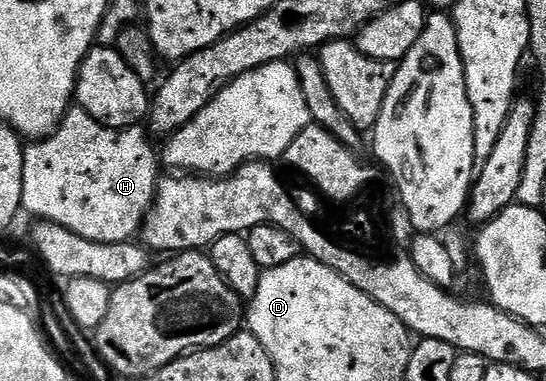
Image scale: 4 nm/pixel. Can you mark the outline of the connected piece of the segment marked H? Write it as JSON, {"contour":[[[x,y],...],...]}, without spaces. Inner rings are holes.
{"contour":[[[71,108],[62,123],[41,140],[34,140],[23,149],[22,210],[35,214],[35,219],[55,222],[84,240],[97,242],[129,242],[142,229],[142,221],[154,203],[160,181],[160,158],[146,143],[148,134],[141,125],[128,130],[113,130],[88,116],[88,112]]]}

